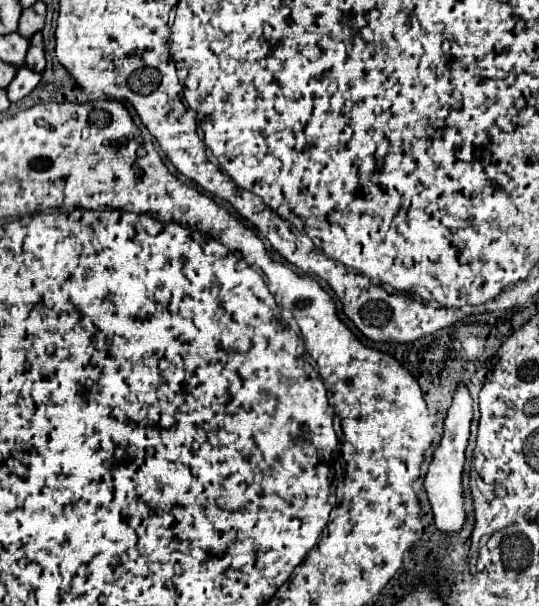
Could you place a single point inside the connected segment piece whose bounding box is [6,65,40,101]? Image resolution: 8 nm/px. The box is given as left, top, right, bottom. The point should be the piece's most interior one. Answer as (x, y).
(25, 80)

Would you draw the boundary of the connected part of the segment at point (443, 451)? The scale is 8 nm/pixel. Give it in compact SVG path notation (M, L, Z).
M464 383L458 385L452 397L452 405L448 409L448 415L444 419L444 433L440 443L434 447L432 461L428 465L428 473L424 479L424 489L428 493L428 499L432 503L434 521L440 531L458 533L464 525L464 499L462 499L462 467L464 467L464 451L470 437L470 421L472 421L472 397L468 393L468 387Z

